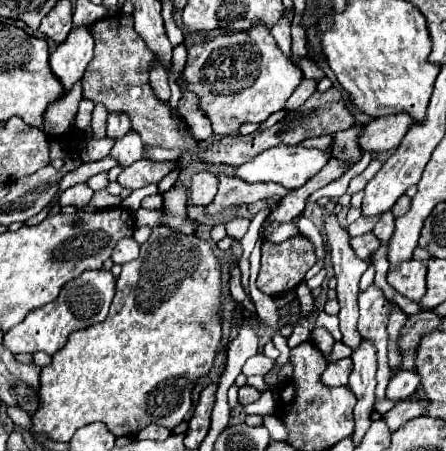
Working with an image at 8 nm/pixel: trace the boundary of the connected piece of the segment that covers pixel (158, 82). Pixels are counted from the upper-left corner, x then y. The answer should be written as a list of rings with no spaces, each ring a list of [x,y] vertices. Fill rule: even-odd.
[[[157,57],[153,59],[153,65],[151,65],[149,83],[153,85],[153,91],[157,91],[157,99],[169,101],[171,89],[169,89],[169,83],[167,83],[167,69],[165,69],[165,65],[161,65],[161,61],[157,61]]]

